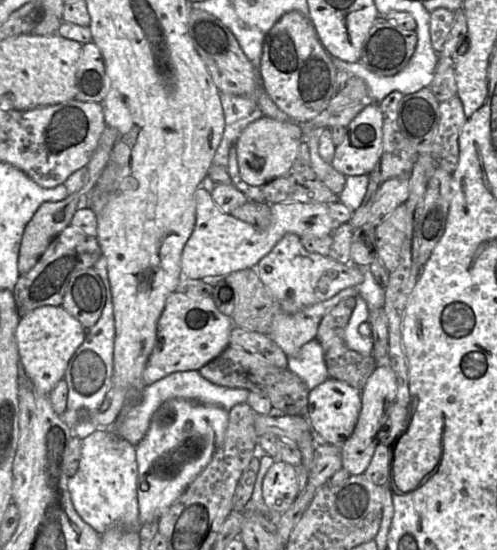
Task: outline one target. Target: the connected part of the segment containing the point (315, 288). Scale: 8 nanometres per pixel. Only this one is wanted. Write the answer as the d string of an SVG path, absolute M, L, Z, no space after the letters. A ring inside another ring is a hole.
M293 233L285 234L253 269L276 298L280 308L290 314L328 300L364 280L364 271L360 267L342 264L330 256L308 252L302 245L301 238Z

